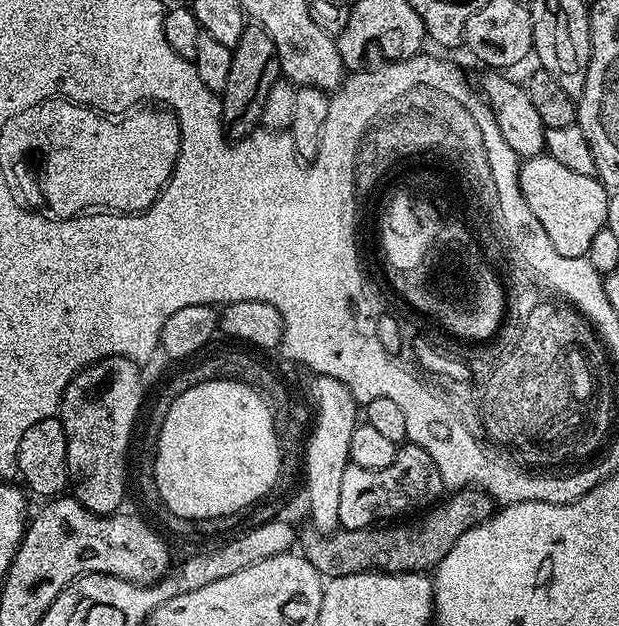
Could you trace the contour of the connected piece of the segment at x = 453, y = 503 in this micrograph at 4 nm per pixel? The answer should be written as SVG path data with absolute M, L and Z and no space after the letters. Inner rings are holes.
M476 487L459 489L450 492L448 496L438 500L428 511L404 523L381 523L367 529L338 527L332 533L320 533L318 529L312 527L306 527L303 531L301 529L299 545L302 545L300 548L303 550L303 556L325 579L374 571L425 573L436 570L437 565L447 555L447 551L455 547L459 535L471 531L471 527L481 525L495 512L493 498L482 489ZM405 523L406 525L401 525Z

